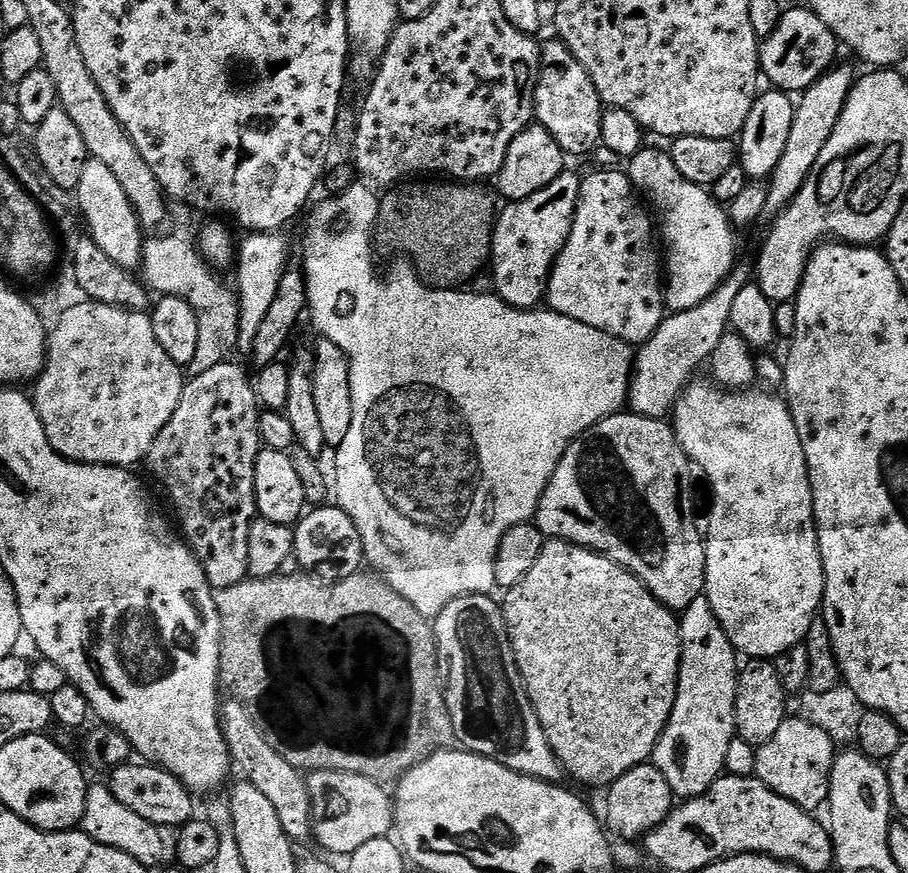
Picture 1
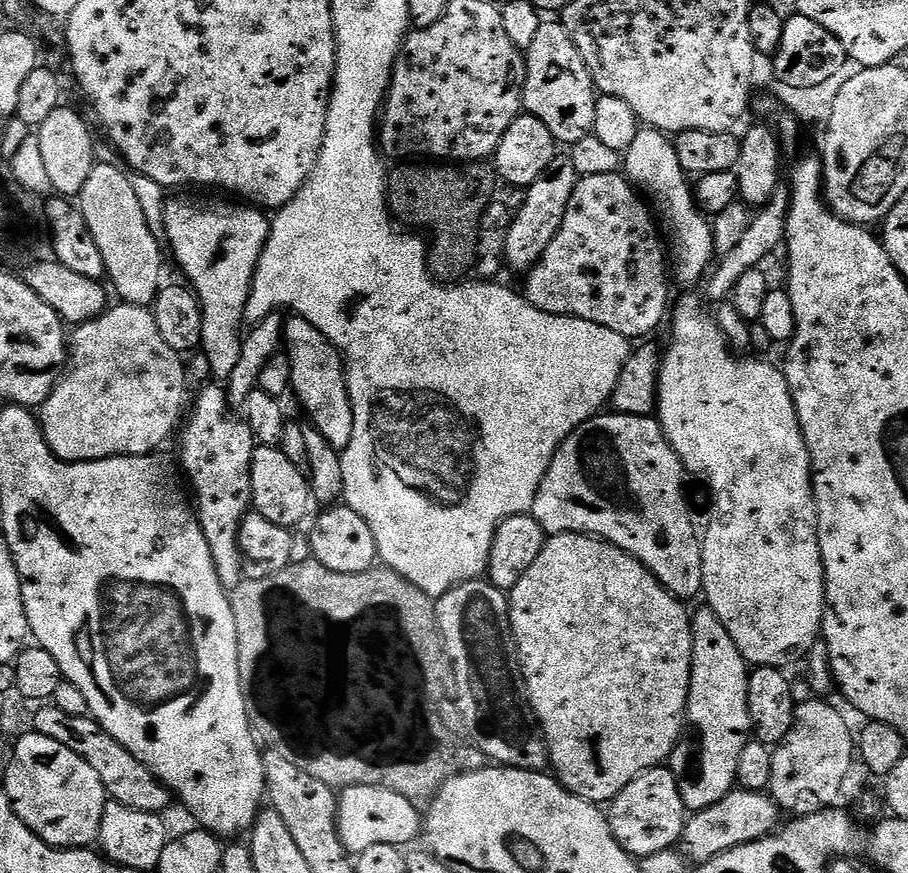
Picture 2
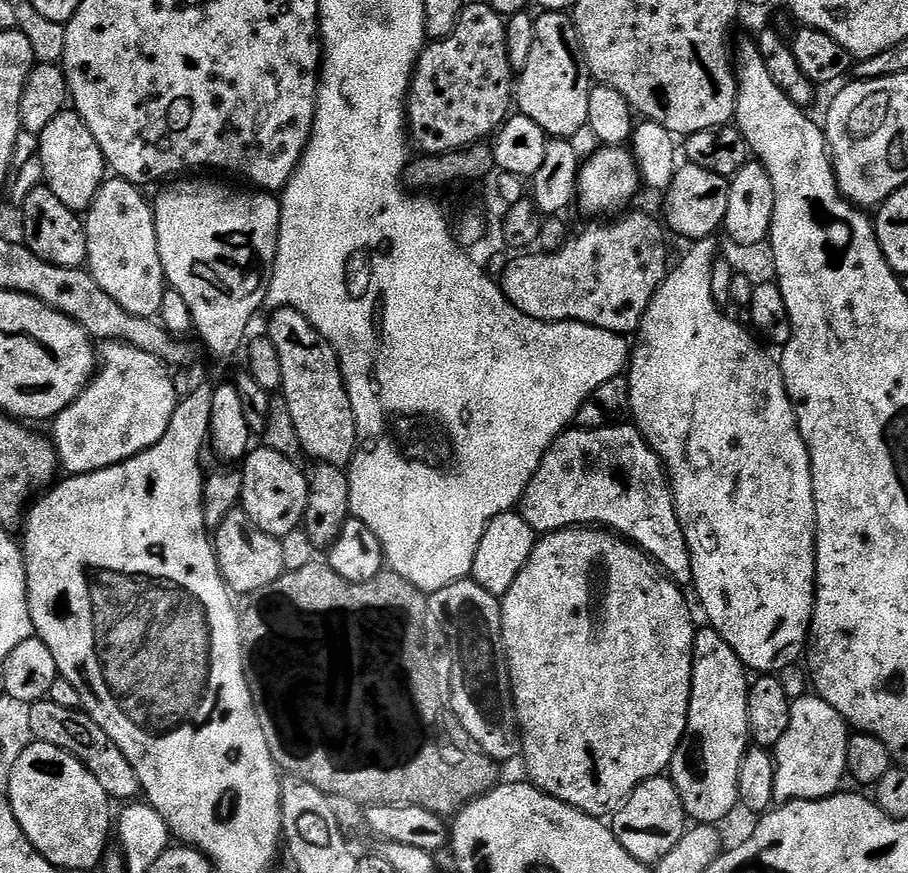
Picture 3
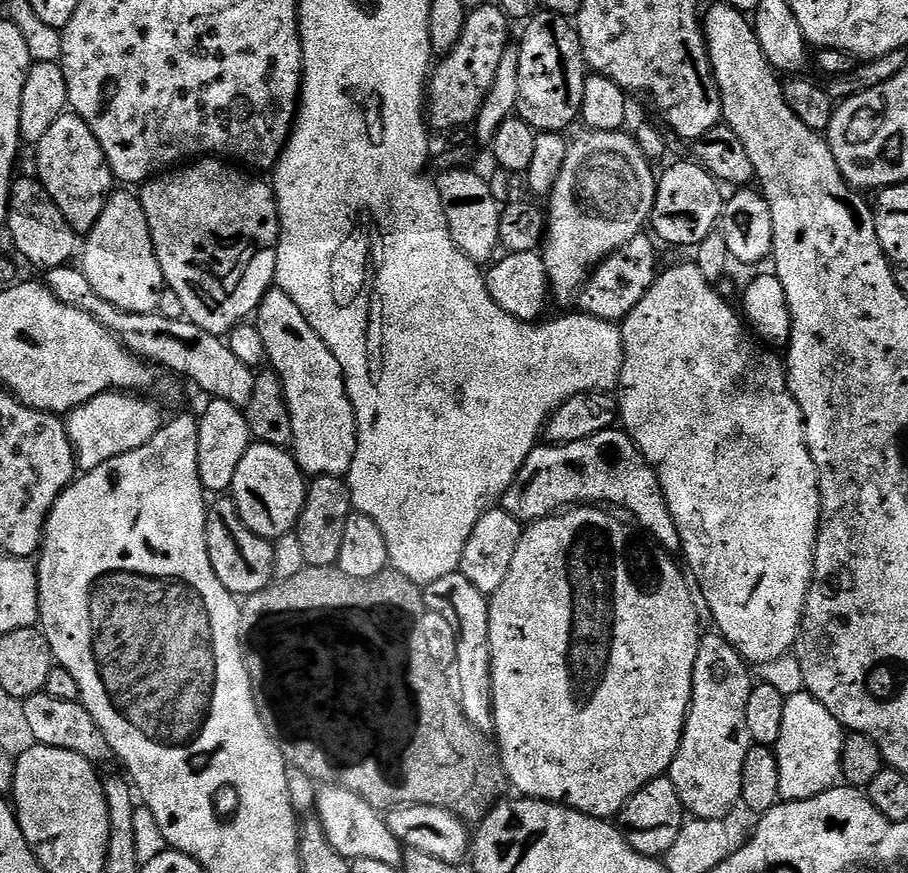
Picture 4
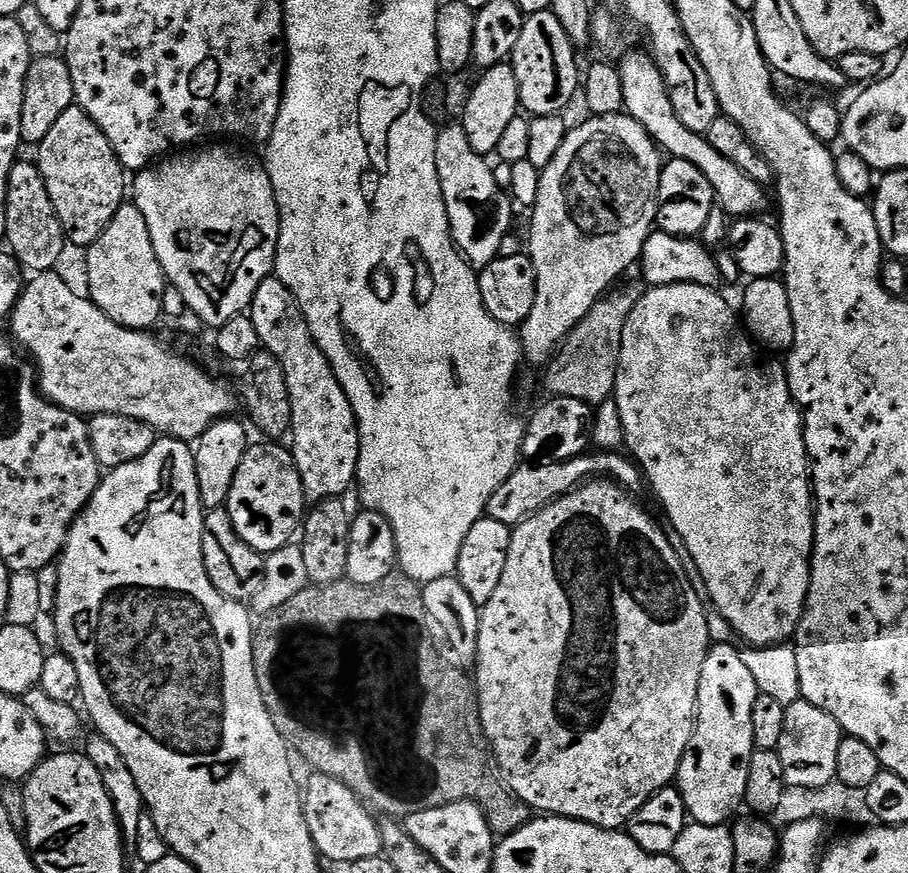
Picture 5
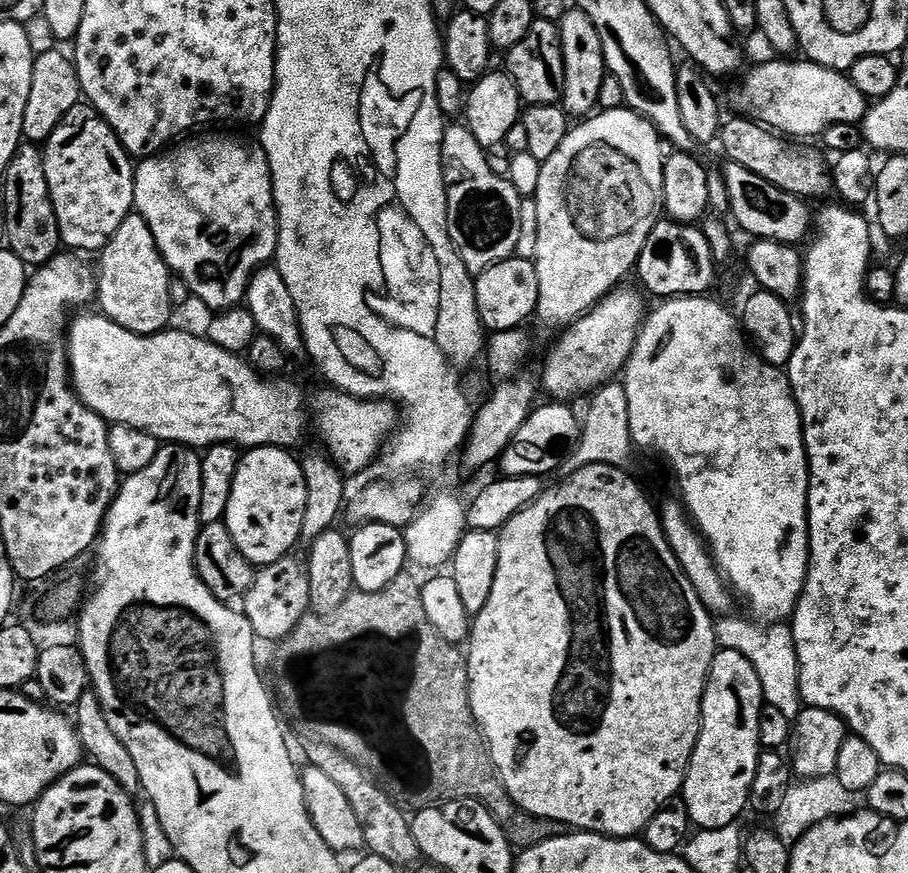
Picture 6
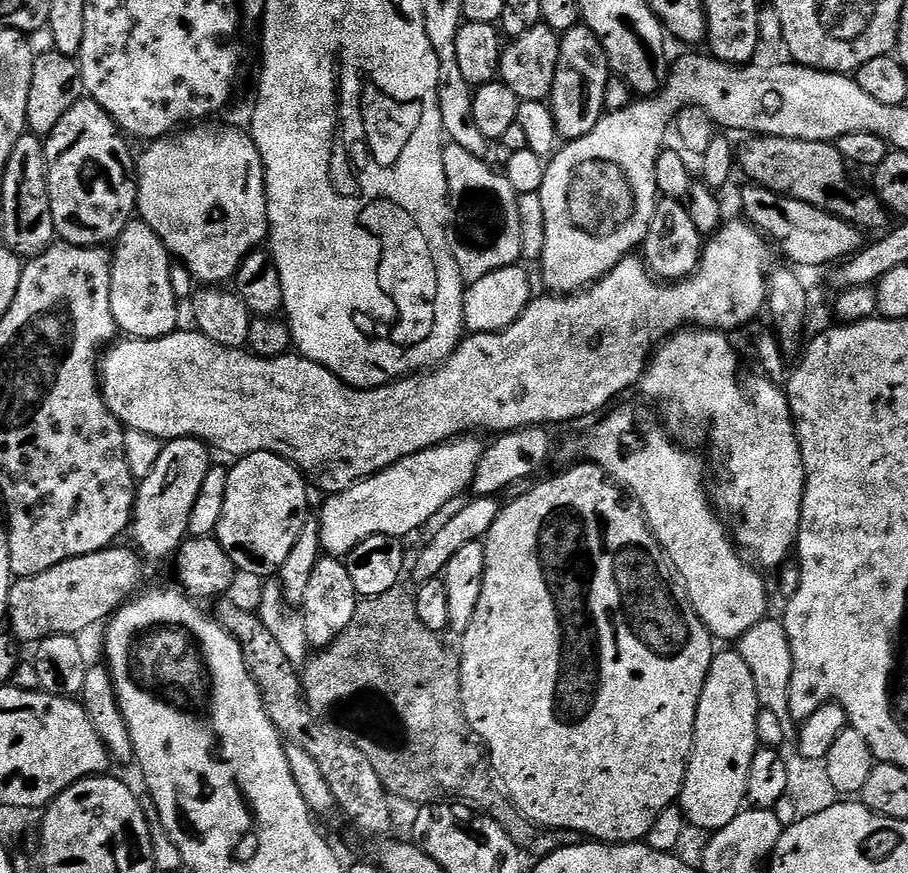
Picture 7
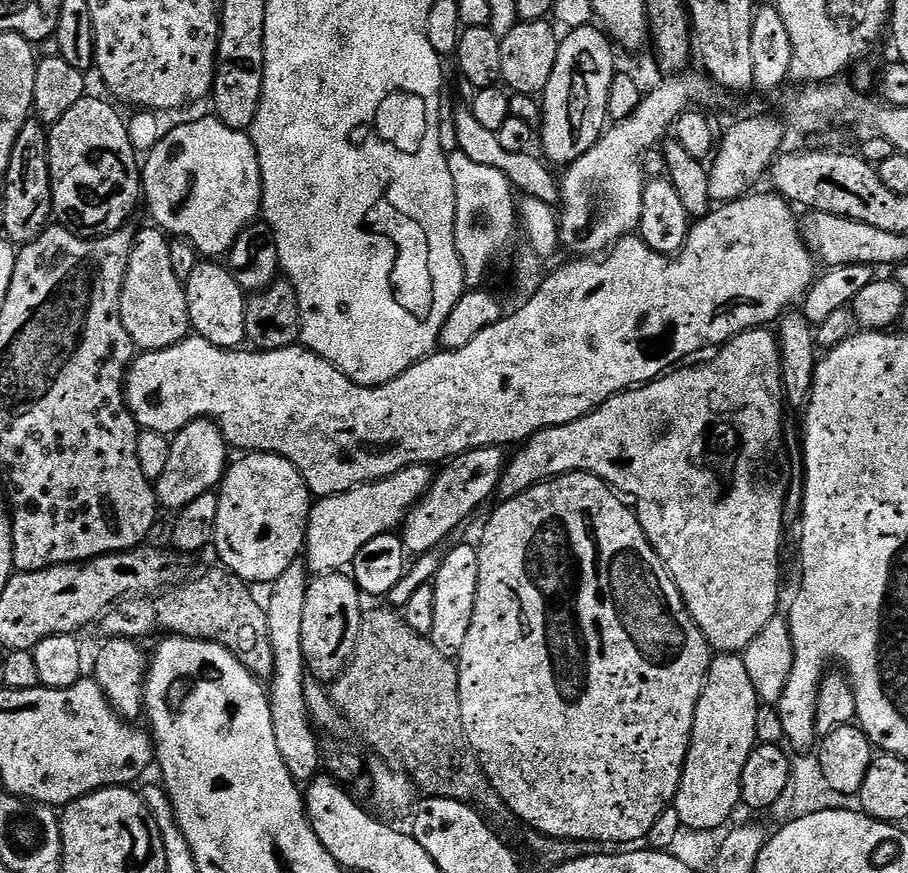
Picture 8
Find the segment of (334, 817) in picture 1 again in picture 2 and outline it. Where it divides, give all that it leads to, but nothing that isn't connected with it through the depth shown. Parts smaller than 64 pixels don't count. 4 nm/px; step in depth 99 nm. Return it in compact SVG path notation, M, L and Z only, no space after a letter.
M374 786L343 789L336 802L336 832L345 852L358 854L369 846L394 844L405 846L422 832L422 812L413 801L402 794Z

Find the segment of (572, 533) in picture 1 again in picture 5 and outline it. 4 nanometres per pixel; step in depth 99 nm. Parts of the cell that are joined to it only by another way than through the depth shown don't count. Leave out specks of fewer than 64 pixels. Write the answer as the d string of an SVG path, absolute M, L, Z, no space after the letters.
M594 452L559 462L521 463L520 467L514 470L514 474L510 474L510 478L506 478L506 482L502 482L498 490L494 490L486 515L503 524L515 526L550 506L573 488L579 488L589 478L607 478L625 490L633 490L632 488L642 484L642 473L635 460L624 454L619 456L616 452Z

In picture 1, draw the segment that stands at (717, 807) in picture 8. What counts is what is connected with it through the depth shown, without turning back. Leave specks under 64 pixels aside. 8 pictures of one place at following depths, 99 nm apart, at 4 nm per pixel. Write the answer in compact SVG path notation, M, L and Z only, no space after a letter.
M700 595L690 606L681 611L680 622L680 673L674 698L674 710L670 714L667 726L656 743L650 760L669 784L673 797L681 801L692 800L695 796L706 794L715 780L725 775L726 754L730 751L730 742L736 735L736 687L738 686L738 653L730 638L722 630L708 597Z

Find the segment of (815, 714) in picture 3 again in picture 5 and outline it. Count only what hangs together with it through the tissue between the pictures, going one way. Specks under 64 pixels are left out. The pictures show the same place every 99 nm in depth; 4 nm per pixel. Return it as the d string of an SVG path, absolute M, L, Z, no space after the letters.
M803 698L795 700L786 707L786 726L782 726L782 742L778 749L782 758L782 774L785 785L791 788L816 789L826 787L836 780L838 766L838 746L842 733L838 722L826 714L826 710L818 710Z

